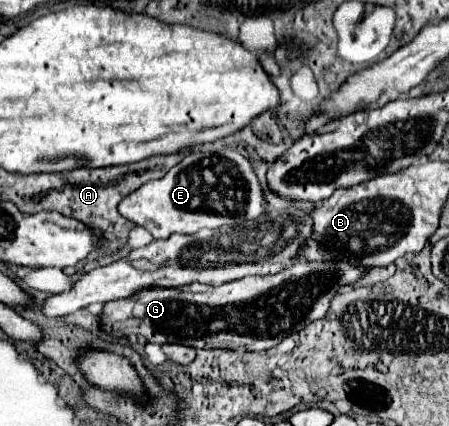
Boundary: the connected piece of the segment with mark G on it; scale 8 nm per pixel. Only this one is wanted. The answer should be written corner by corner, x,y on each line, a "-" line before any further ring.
299,261
267,277
243,277
211,287
191,283
183,287
143,289
123,301
105,303
103,329
117,337
143,335
149,343
181,343
195,349
245,349
265,351
287,335
323,319
337,289
361,279
369,269
347,261

